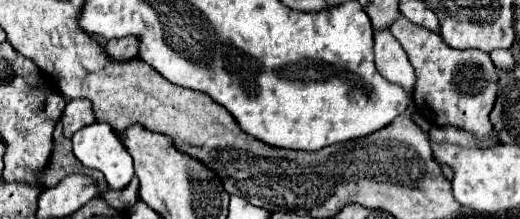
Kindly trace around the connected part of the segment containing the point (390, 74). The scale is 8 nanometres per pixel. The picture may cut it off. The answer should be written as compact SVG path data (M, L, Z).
M377 29L373 33L375 39L375 65L377 71L391 83L413 91L415 85L415 71L403 53L401 43L389 33L389 29Z

